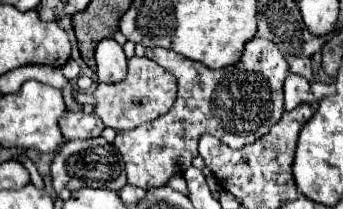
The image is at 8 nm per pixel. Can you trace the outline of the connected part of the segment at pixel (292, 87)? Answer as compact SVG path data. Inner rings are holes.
M289 73L285 79L285 111L291 111L301 103L315 103L309 81L301 75Z

